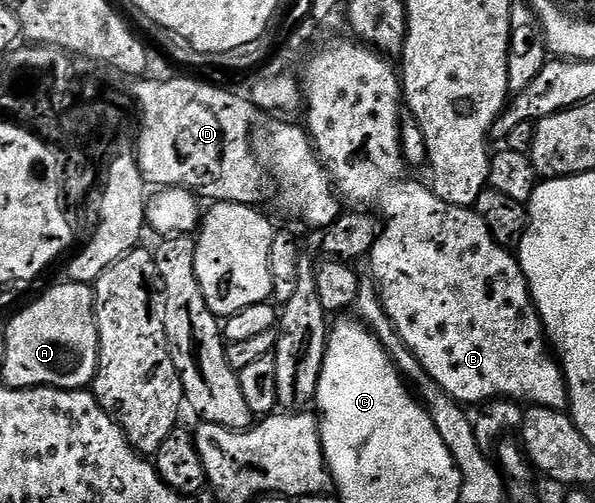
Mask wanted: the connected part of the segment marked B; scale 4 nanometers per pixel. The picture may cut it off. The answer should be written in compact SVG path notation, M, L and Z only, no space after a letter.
M350 38L339 39L336 43L327 43L307 63L301 78L301 91L305 96L305 111L307 107L307 123L305 130L311 136L311 142L315 145L315 152L323 160L327 174L333 180L333 186L344 200L351 203L360 203L360 208L375 209L379 207L380 216L387 215L387 223L382 224L379 236L375 244L371 246L369 260L371 259L370 274L375 277L375 285L379 292L379 300L383 303L385 313L393 321L397 333L409 345L409 349L417 357L417 361L437 381L437 385L449 397L453 397L461 405L467 403L479 403L486 405L492 399L510 399L520 405L532 407L544 407L545 409L566 412L569 404L567 401L567 382L563 380L563 368L559 366L556 356L549 350L549 340L543 329L543 322L539 320L539 310L531 300L531 290L527 287L527 279L519 267L519 260L508 248L497 245L485 229L485 221L481 221L479 214L470 207L458 207L441 201L431 192L426 182L418 183L415 179L407 179L409 168L403 158L403 146L399 140L399 121L401 118L401 104L403 103L403 89L401 75L390 58L384 57L380 52Z

